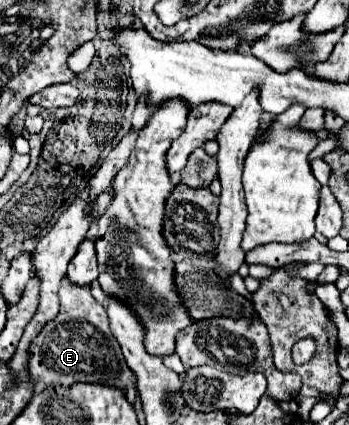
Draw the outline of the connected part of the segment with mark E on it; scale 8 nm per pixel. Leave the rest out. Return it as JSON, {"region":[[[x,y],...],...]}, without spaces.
{"region":[[[66,279],[60,287],[60,313],[46,323],[44,331],[30,345],[30,375],[34,383],[42,379],[46,385],[56,381],[64,387],[72,383],[100,383],[126,389],[128,381],[136,381],[108,327],[106,309],[94,301],[86,287],[72,287]]]}

